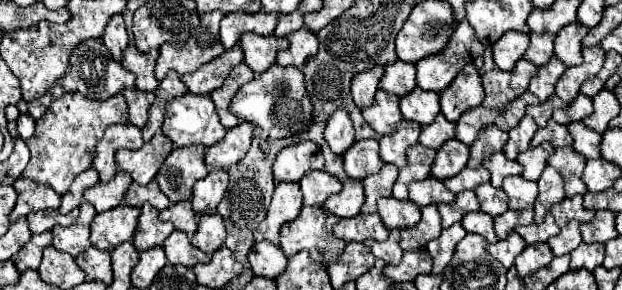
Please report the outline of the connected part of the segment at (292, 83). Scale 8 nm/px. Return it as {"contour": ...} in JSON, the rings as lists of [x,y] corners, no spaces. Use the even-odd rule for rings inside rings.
{"contour":[[[271,66],[265,72],[257,74],[249,84],[243,84],[241,90],[237,90],[235,98],[231,100],[229,110],[239,118],[247,120],[255,126],[253,134],[263,140],[275,140],[285,138],[297,132],[303,132],[311,124],[311,110],[313,104],[307,98],[305,82],[301,70],[293,66]]]}

